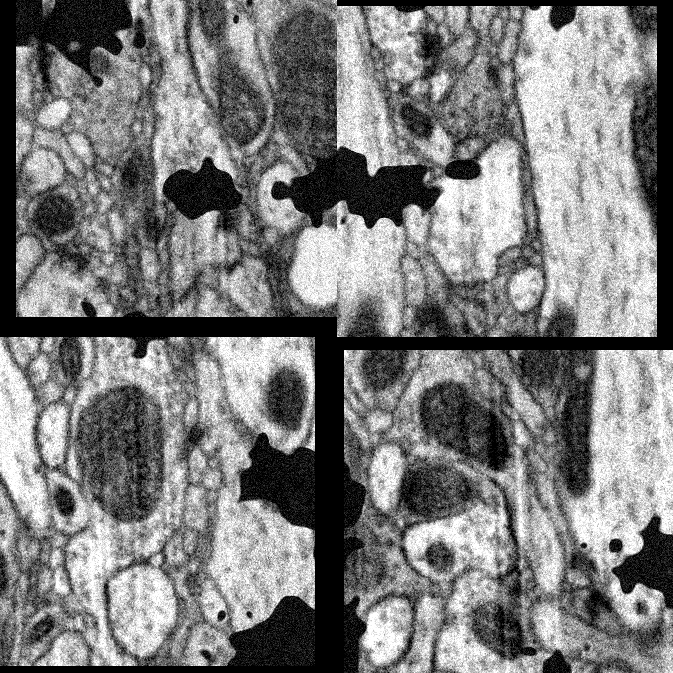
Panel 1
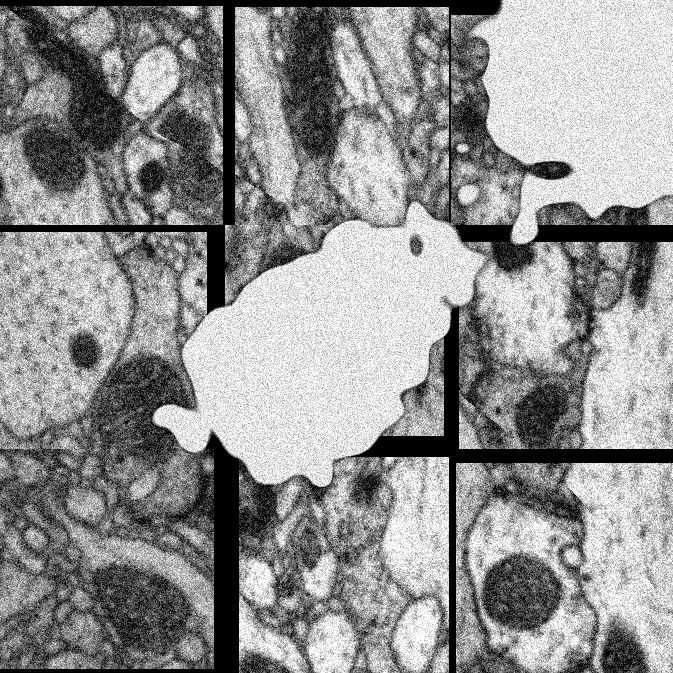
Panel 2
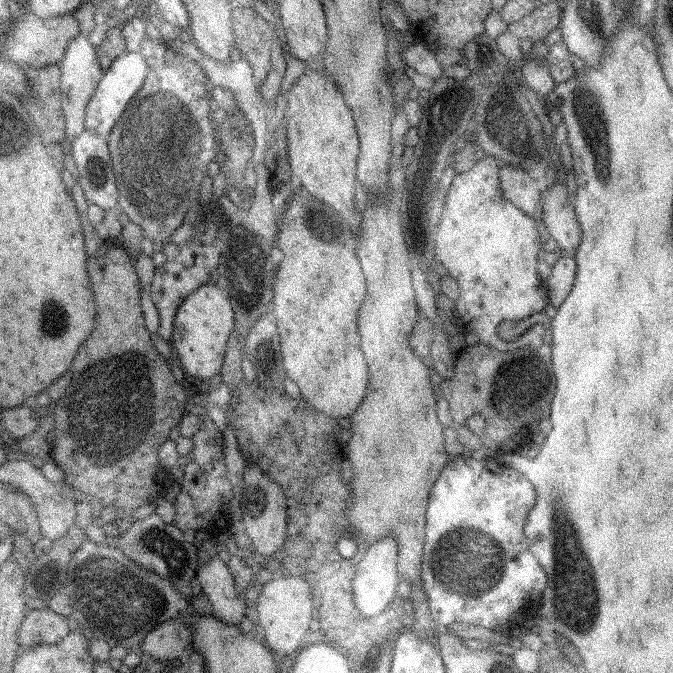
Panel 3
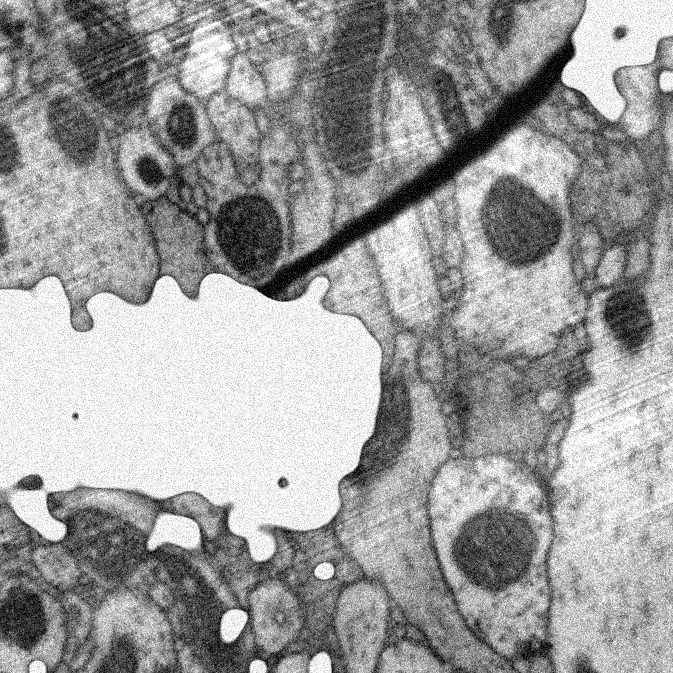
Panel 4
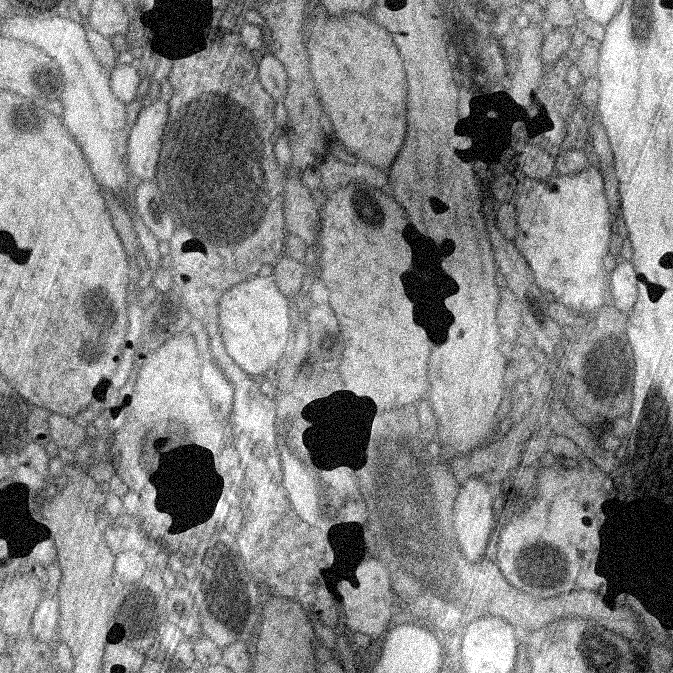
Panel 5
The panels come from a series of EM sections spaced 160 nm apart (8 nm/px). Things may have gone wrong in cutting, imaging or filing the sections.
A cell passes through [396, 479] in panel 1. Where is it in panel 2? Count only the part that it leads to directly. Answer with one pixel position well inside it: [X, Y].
[414, 642]

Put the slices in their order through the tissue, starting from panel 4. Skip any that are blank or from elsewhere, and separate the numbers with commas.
4, 2, 3, 5, 1

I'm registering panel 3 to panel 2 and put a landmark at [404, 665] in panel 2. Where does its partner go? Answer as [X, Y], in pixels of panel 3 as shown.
[348, 637]

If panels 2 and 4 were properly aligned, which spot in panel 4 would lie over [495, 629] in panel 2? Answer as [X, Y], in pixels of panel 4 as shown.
[456, 592]

